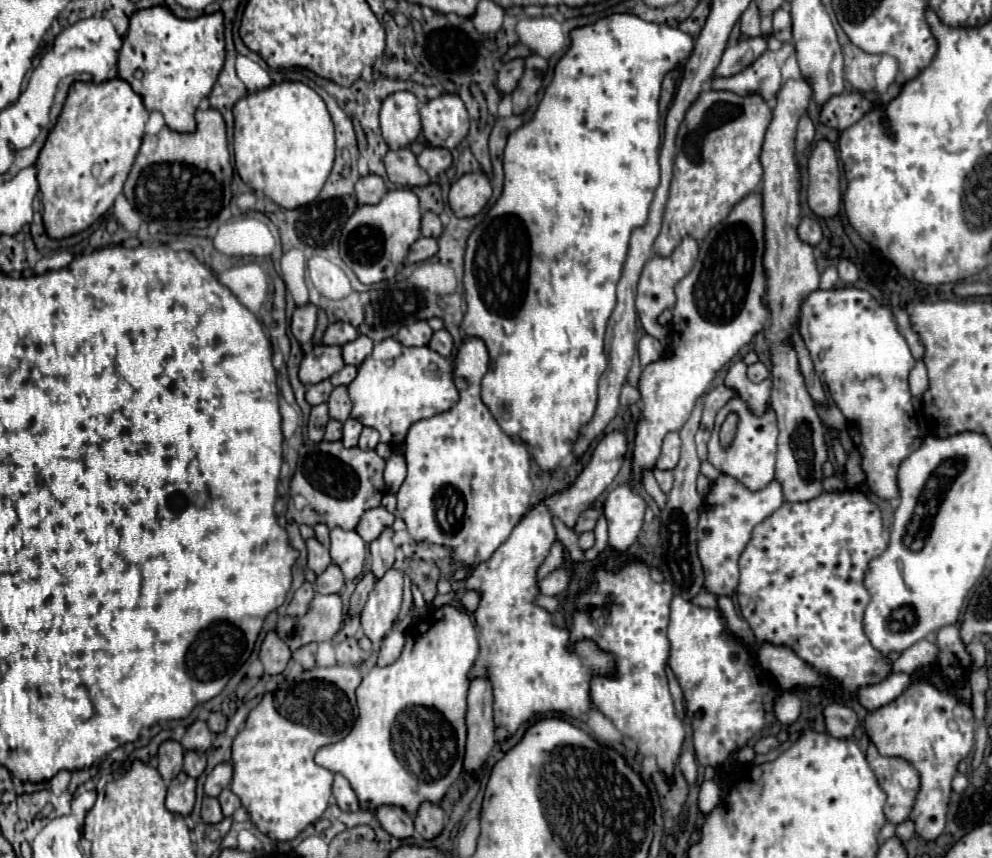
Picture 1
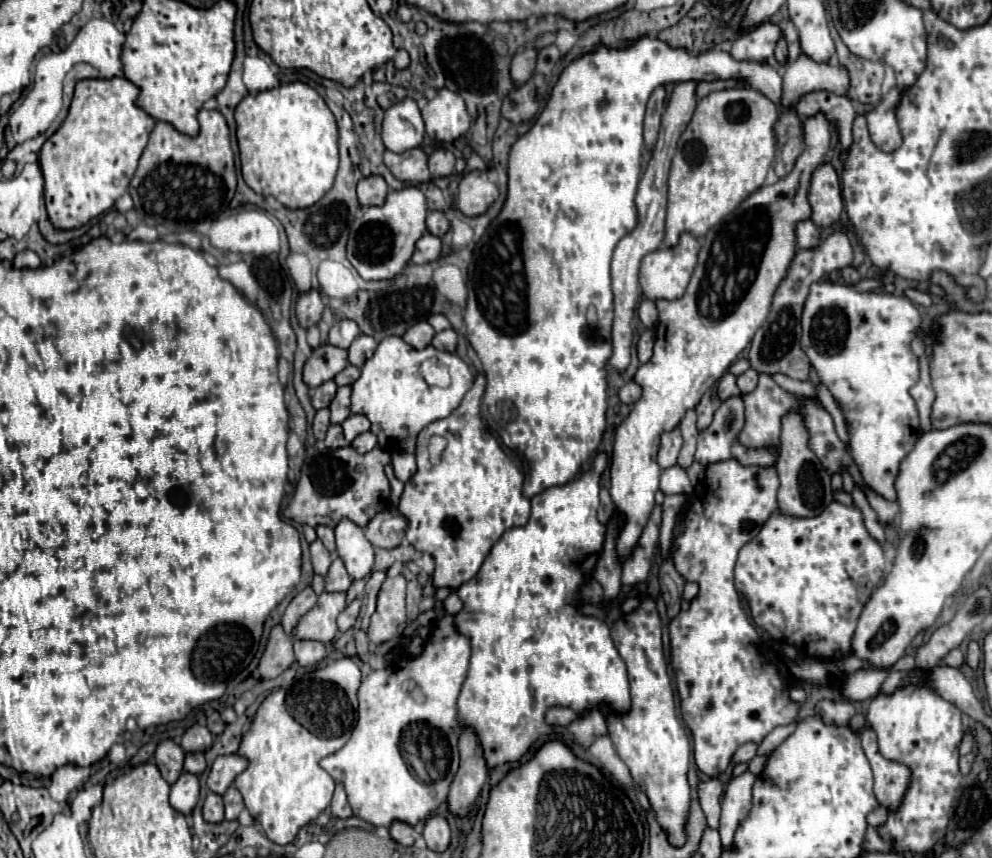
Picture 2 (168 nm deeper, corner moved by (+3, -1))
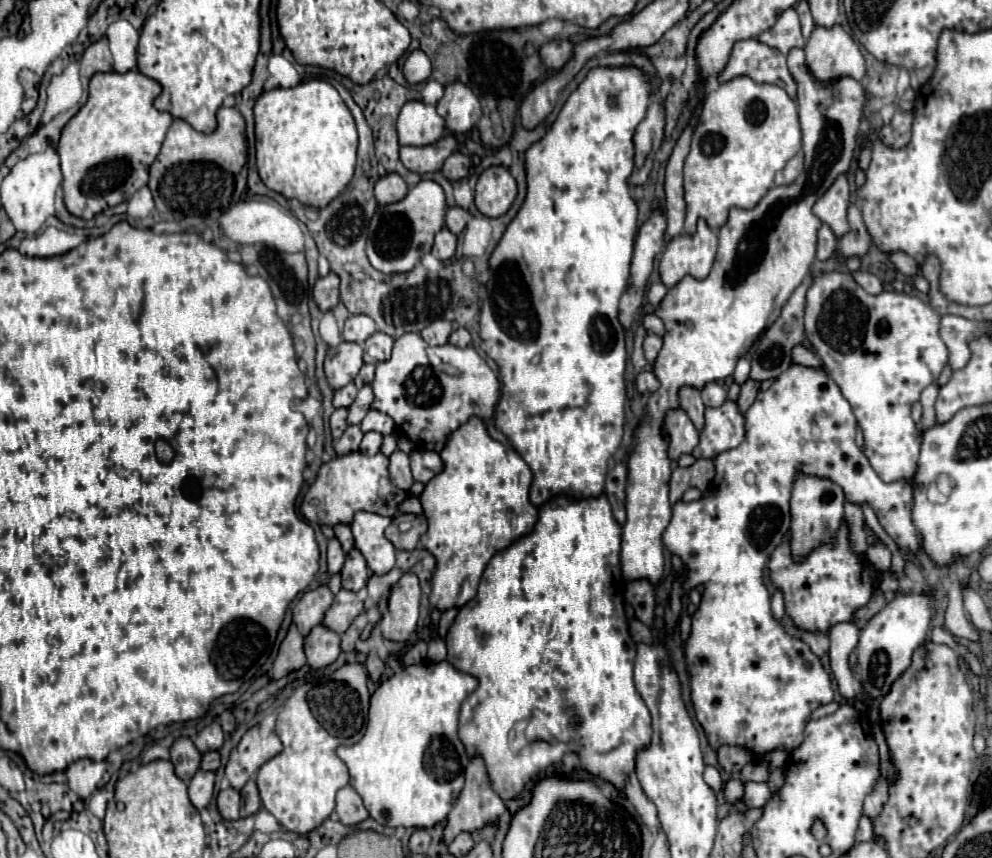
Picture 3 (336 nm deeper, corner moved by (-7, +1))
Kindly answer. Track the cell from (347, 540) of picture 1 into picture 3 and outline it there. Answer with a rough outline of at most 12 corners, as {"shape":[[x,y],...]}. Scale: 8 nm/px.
{"shape":[[359,510],[351,524],[355,548],[373,574],[395,566],[385,538],[393,518]]}

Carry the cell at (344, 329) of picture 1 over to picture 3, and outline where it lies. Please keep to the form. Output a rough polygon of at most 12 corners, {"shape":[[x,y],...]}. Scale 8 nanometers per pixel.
{"shape":[[349,316],[343,338],[365,344],[377,332],[373,318]]}

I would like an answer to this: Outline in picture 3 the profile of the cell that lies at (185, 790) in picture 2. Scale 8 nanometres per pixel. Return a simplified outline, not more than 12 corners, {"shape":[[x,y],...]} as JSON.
{"shape":[[199,770],[189,780],[189,800],[197,810],[211,802],[215,774]]}

